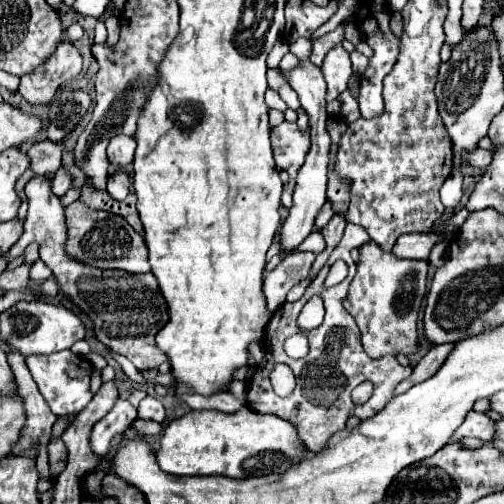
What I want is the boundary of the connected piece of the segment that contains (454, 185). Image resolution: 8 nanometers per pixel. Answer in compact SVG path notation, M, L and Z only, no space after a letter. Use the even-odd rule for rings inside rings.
M453 169L441 187L441 201L445 207L451 207L451 209L457 207L457 197L459 197L457 193L461 191L461 185L463 185L463 175L459 169Z

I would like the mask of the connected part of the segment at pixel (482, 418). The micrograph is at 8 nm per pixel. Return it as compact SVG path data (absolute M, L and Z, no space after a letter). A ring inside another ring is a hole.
M471 411L471 415L467 415L463 425L455 431L453 439L457 441L461 437L477 437L477 439L489 443L495 439L495 423L487 415Z

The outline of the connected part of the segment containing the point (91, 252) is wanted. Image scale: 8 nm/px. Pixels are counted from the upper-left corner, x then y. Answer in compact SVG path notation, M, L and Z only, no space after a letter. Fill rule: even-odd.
M75 201L65 209L65 218L67 225L65 250L71 257L101 269L123 269L129 273L151 271L151 265L147 261L147 245L143 237L129 225L125 225L125 221L119 215L95 211L89 209L85 203Z

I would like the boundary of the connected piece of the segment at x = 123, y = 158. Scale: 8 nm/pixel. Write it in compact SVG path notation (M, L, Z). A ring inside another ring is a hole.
M115 137L111 139L109 147L107 147L107 159L111 165L117 167L127 167L133 161L135 155L135 139L133 137Z

